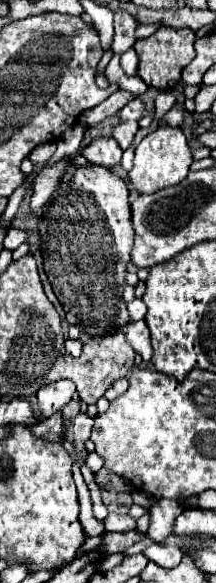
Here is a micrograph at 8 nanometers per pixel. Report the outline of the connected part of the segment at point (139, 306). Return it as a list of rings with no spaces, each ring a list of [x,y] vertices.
[[[133,299],[131,303],[127,303],[127,311],[129,311],[129,323],[141,321],[141,319],[143,319],[143,315],[147,313],[145,303],[143,303],[141,299]]]

